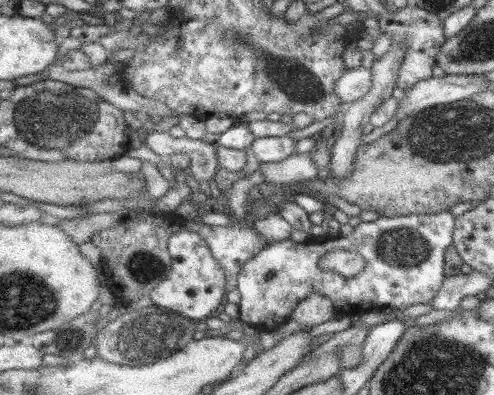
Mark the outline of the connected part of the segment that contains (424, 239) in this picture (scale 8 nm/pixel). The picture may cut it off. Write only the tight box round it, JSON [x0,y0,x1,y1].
[237,210,454,331]

